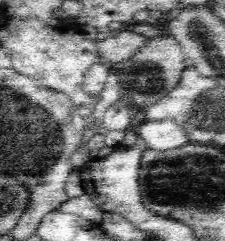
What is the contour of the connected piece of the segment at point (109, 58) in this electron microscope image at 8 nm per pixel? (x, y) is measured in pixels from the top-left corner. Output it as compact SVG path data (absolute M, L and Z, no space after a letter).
M125 30L112 33L106 39L95 41L99 54L98 60L109 65L123 62L137 53L148 39L149 37L144 35Z

